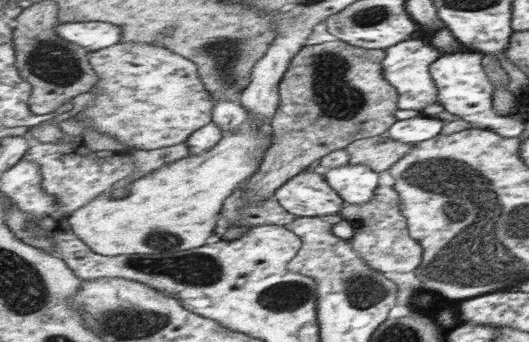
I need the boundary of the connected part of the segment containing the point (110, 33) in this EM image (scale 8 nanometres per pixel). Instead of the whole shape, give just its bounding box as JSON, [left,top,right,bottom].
[58,21,124,53]

